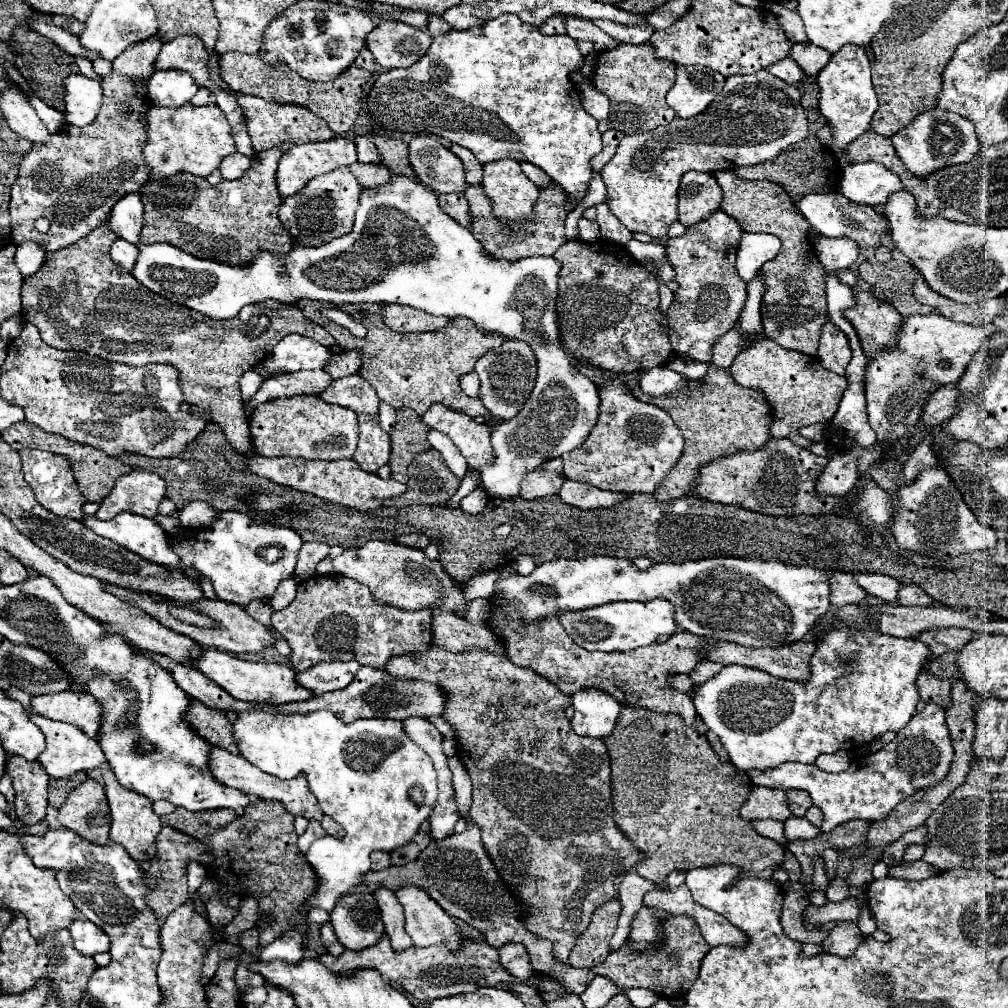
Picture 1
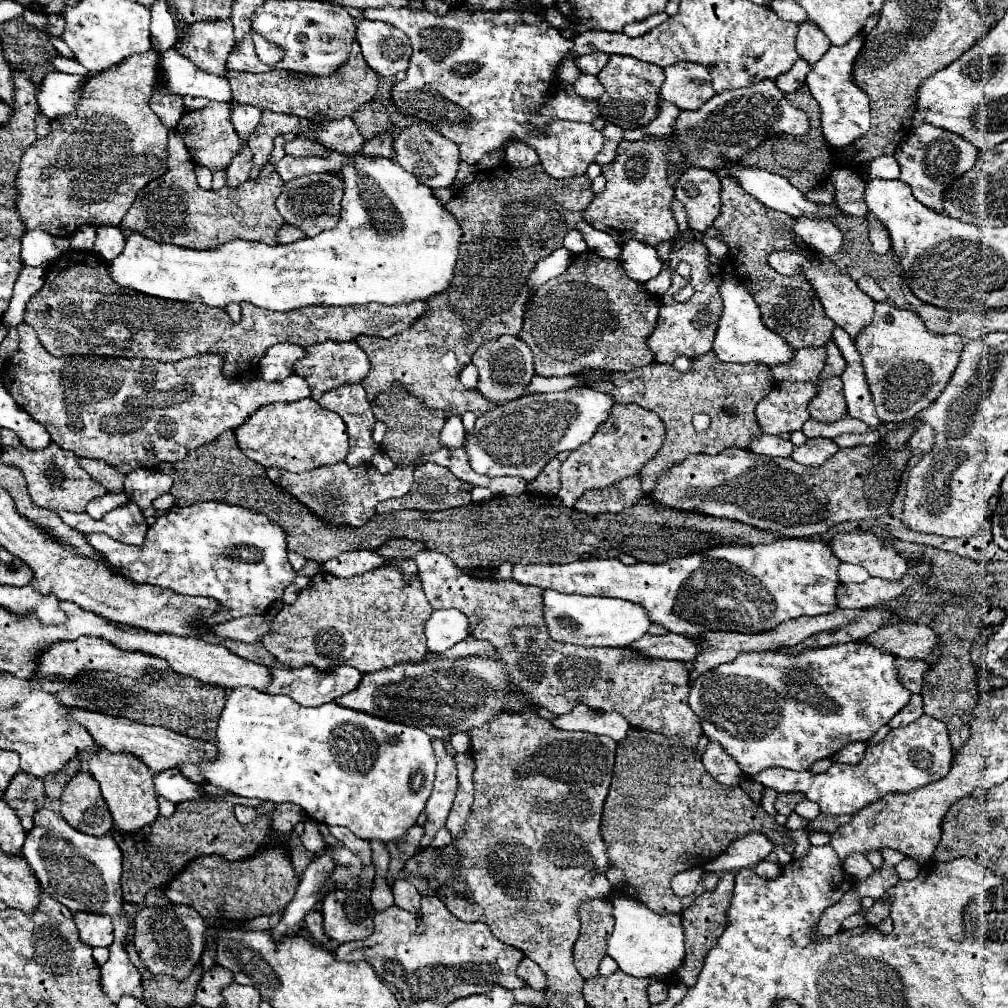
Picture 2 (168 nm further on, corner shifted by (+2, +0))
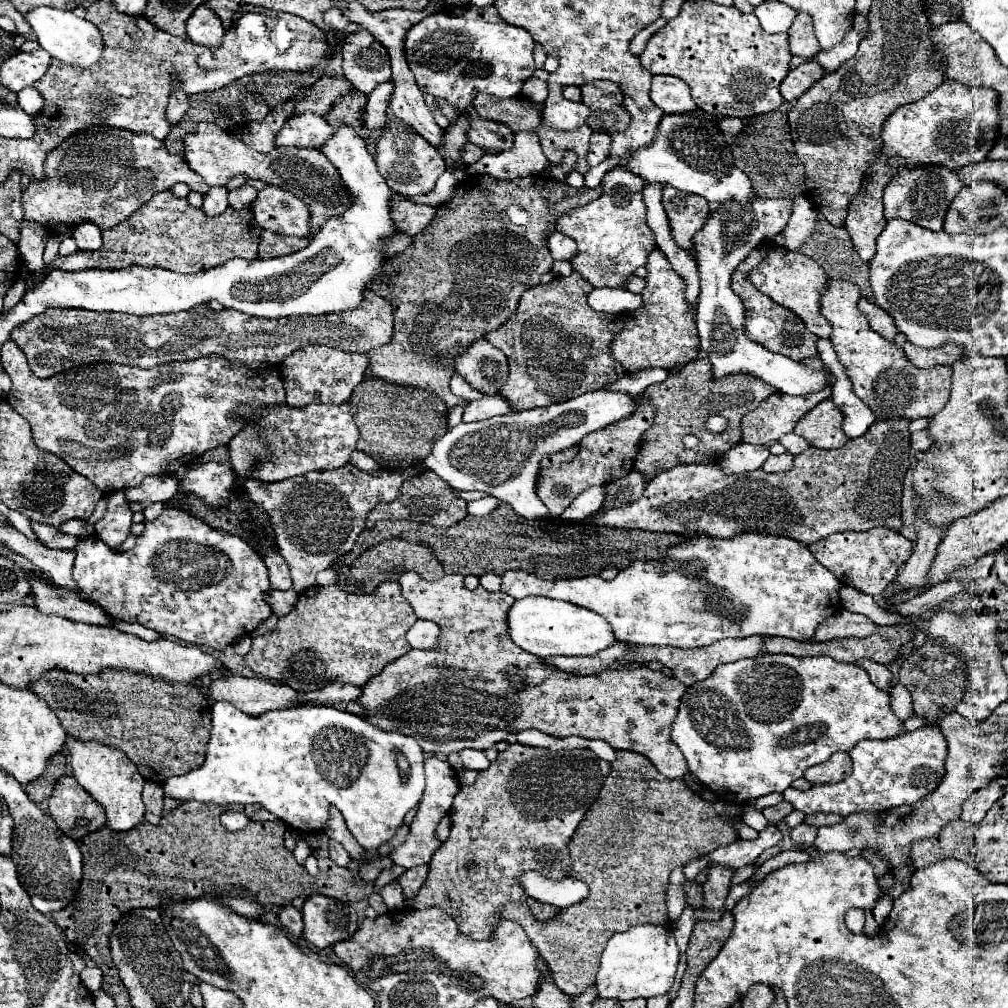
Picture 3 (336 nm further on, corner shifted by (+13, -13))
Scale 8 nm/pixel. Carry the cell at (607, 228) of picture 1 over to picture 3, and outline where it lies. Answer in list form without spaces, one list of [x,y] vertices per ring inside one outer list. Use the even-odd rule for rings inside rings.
[[[701,109],[693,113],[683,113],[683,115],[665,115],[661,119],[655,143],[647,149],[641,149],[633,153],[627,165],[619,163],[613,157],[607,157],[603,163],[597,167],[591,167],[585,175],[585,185],[589,189],[599,187],[603,175],[613,169],[613,167],[627,167],[635,175],[643,177],[649,183],[663,183],[663,185],[673,185],[679,191],[685,193],[695,193],[705,197],[709,203],[723,203],[723,201],[735,201],[735,203],[751,203],[759,199],[755,193],[751,181],[743,171],[739,171],[733,165],[731,149],[727,147],[723,135],[717,125],[713,123],[715,117],[703,113]]]

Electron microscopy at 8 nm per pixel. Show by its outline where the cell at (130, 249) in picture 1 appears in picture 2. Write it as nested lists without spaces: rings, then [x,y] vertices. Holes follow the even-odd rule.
[[[96,226],[96,244],[94,252],[102,260],[112,260],[124,248],[124,236],[116,226]]]

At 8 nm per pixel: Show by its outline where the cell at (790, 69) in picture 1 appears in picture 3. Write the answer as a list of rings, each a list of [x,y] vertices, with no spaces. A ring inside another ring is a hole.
[[[813,59],[801,63],[799,67],[791,69],[787,77],[781,81],[781,97],[789,103],[799,99],[813,83],[817,83],[823,77],[823,69]]]

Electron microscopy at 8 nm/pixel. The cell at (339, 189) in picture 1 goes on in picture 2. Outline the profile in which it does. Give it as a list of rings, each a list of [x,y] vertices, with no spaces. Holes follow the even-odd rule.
[[[306,174],[302,178],[284,182],[282,194],[276,198],[276,208],[284,222],[294,224],[306,232],[306,236],[316,236],[322,230],[334,228],[340,220],[340,200],[342,200],[342,180],[332,174]]]

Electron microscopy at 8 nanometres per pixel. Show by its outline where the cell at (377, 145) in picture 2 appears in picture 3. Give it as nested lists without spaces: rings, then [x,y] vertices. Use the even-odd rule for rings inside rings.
[[[387,81],[383,85],[379,85],[367,101],[367,109],[365,109],[365,129],[367,129],[367,137],[365,137],[365,145],[367,151],[375,157],[375,141],[379,137],[379,133],[385,129],[387,125],[387,105],[389,105],[389,97],[393,91],[393,83]]]

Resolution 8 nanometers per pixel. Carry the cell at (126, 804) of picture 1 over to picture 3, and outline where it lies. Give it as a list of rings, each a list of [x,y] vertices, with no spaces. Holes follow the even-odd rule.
[[[73,737],[67,739],[65,747],[71,755],[73,777],[103,807],[107,827],[115,831],[129,831],[139,825],[145,815],[145,805],[141,801],[141,789],[145,785],[145,779],[137,771],[137,767],[125,757],[125,753],[97,741],[81,741]]]

